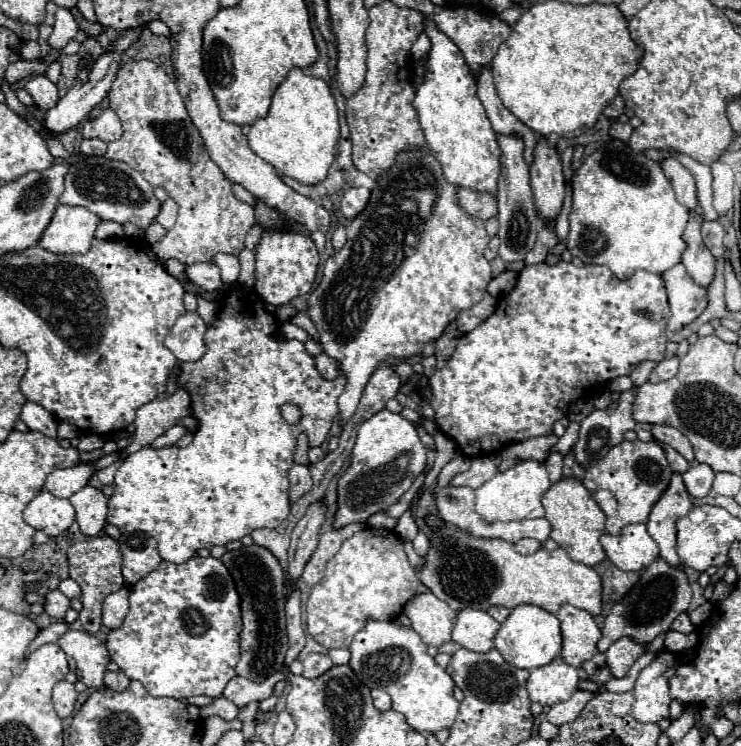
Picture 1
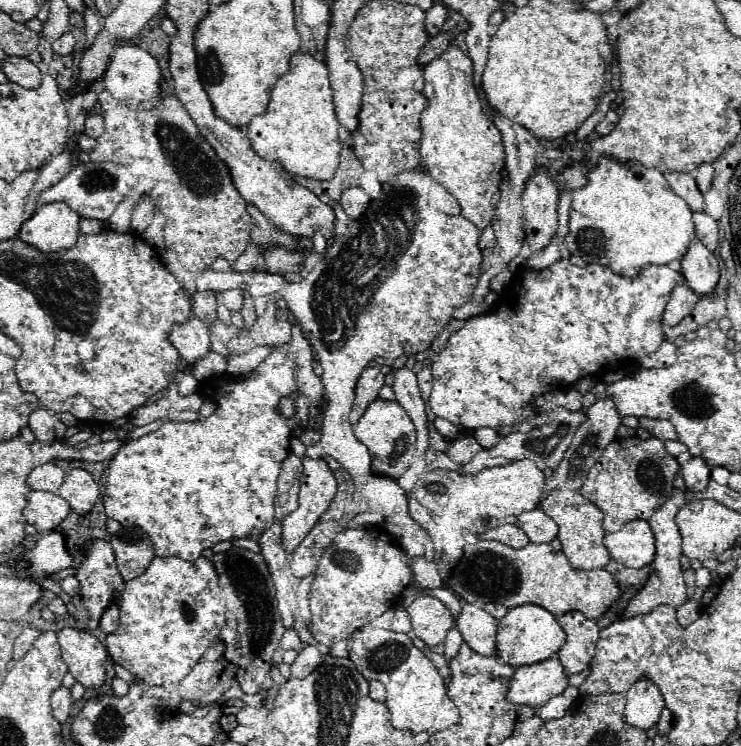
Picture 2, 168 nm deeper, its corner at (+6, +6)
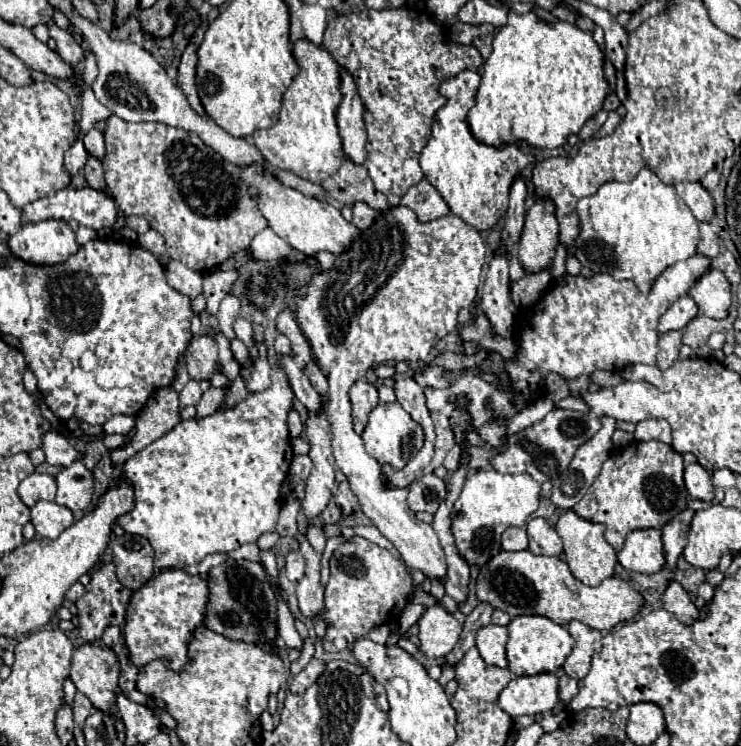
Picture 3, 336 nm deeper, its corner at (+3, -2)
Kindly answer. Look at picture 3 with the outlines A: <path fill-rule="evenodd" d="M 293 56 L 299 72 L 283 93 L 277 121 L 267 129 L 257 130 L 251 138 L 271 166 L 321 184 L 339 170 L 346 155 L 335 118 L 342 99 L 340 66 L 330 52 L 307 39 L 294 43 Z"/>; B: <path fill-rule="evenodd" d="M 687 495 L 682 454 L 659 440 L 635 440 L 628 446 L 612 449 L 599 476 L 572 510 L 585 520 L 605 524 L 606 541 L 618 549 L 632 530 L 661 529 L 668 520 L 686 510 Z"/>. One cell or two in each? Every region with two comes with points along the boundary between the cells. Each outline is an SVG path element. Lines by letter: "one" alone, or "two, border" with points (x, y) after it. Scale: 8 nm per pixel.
A: one
B: one

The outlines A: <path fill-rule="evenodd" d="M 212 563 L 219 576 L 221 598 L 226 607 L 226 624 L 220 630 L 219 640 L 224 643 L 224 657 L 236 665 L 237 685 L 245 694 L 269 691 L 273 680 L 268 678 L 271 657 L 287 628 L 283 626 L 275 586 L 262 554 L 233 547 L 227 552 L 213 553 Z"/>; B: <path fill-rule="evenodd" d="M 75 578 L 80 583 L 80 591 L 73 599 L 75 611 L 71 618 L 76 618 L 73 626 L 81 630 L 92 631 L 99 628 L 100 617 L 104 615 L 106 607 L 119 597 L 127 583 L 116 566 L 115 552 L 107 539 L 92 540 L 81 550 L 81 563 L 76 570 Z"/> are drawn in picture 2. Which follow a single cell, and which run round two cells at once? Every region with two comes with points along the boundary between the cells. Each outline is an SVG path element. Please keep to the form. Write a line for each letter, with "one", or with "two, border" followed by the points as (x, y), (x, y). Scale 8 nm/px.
A: one
B: one

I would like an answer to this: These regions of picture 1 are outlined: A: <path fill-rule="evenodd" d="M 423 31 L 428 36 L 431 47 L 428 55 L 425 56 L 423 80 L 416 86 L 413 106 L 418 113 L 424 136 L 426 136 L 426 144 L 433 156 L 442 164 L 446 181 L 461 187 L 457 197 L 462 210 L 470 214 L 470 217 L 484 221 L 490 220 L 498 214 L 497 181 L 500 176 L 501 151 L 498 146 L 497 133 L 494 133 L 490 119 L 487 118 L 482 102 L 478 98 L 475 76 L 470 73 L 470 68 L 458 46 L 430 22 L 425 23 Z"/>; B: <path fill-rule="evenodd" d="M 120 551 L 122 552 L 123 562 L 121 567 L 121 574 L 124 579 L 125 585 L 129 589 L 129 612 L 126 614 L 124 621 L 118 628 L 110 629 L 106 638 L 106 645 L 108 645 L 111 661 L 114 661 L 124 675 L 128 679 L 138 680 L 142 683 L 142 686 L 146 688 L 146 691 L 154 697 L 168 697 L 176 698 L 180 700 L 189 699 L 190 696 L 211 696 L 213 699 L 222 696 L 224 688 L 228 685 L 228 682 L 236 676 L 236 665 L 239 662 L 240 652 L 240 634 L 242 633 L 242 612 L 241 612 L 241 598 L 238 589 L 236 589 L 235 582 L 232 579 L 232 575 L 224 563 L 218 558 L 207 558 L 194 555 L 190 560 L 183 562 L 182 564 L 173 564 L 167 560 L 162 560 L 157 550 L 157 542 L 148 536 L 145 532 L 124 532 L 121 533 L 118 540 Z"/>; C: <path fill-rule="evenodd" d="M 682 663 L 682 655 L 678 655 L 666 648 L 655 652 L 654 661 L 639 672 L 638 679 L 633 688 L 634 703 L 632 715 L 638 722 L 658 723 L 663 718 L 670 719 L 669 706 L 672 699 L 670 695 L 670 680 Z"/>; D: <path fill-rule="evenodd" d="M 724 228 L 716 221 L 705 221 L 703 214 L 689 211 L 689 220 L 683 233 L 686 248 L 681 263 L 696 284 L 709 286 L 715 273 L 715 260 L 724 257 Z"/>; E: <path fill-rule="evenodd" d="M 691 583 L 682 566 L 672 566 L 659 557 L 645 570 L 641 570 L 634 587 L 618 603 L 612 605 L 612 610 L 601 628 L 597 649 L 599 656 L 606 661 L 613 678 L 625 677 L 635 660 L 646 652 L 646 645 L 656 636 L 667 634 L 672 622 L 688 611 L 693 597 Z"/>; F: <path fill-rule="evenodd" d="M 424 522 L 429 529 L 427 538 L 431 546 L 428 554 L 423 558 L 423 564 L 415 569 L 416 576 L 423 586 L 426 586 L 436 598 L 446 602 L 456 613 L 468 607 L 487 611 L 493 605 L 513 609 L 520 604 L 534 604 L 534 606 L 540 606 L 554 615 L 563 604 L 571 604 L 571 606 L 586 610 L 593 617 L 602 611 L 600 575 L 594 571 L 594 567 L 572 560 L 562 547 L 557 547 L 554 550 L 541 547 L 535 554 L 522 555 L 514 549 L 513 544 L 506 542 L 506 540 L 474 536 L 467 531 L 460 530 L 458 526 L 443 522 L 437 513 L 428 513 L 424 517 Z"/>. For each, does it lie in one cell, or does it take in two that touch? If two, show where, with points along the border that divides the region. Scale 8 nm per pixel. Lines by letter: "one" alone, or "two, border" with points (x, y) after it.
A: two, border (461, 188), (470, 187), (480, 192), (490, 191), (496, 195)
B: two, border (163, 561), (146, 574), (128, 588)
C: one
D: two, border (704, 220), (700, 229), (701, 237), (705, 247), (715, 259)
E: two, border (645, 645), (629, 637), (621, 637), (605, 651), (603, 657)
F: one

